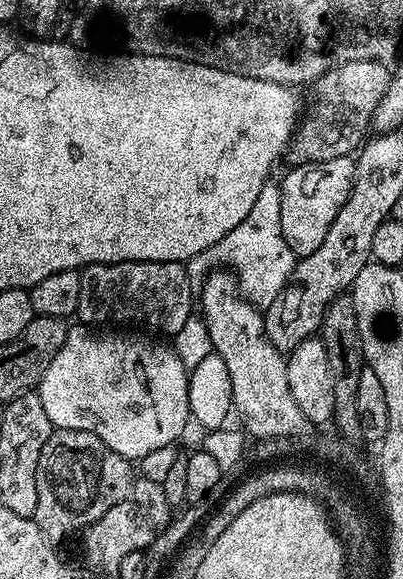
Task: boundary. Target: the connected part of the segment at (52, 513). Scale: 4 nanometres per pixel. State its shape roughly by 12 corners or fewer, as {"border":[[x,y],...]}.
{"border":[[52,430],[35,523],[52,545],[128,502],[132,460]]}

